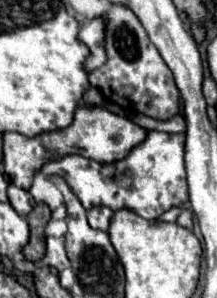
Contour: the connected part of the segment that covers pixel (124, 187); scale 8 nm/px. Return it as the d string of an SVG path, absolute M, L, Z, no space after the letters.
M148 132L146 140L138 144L124 160L100 164L80 154L66 154L58 160L48 160L38 170L38 174L62 176L86 210L90 210L92 206L108 206L112 210L128 208L146 220L154 220L172 206L182 206L184 202L188 202L184 142L184 132Z

